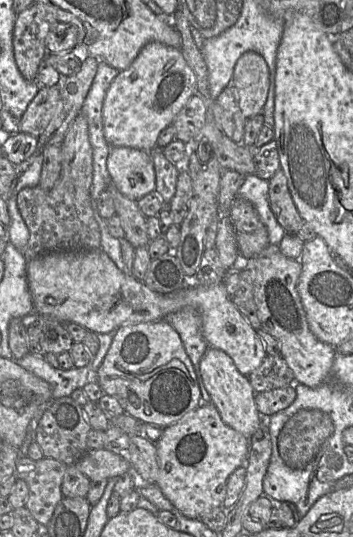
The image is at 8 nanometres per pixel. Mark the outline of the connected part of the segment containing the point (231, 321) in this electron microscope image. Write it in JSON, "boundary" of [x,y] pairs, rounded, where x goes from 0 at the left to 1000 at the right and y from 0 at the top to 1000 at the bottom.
{"boundary":[[[286,462],[119,471],[79,488],[76,525],[96,581],[119,594],[210,600],[280,622],[329,616],[348,605],[459,598],[482,583],[547,574],[569,588],[589,646],[635,654],[683,696],[708,698],[756,661],[728,616],[652,559],[635,525],[609,533],[527,531],[482,546],[450,546],[343,505]]]}

